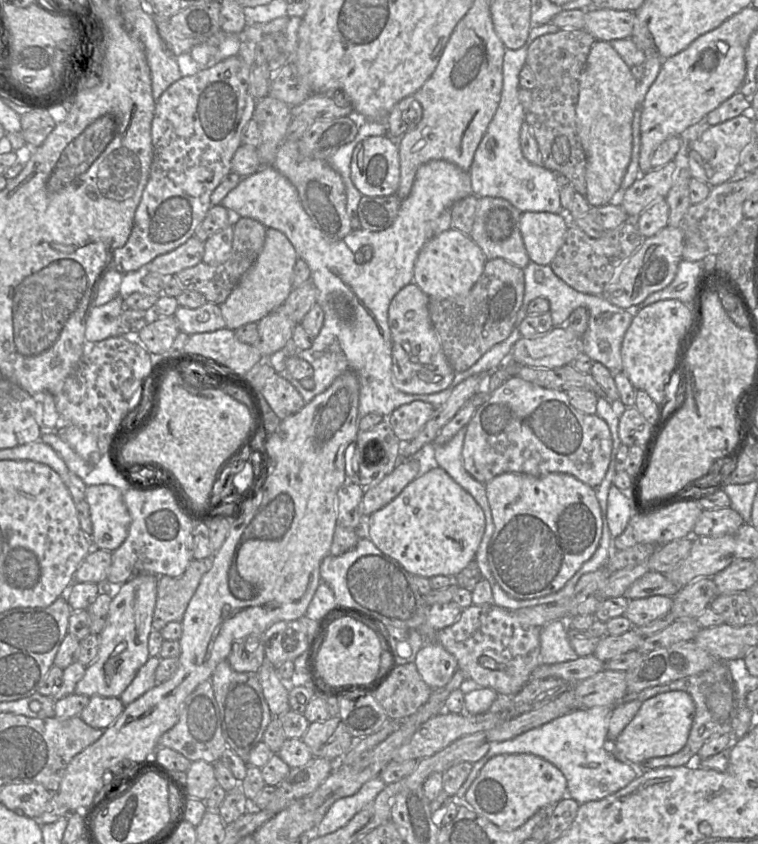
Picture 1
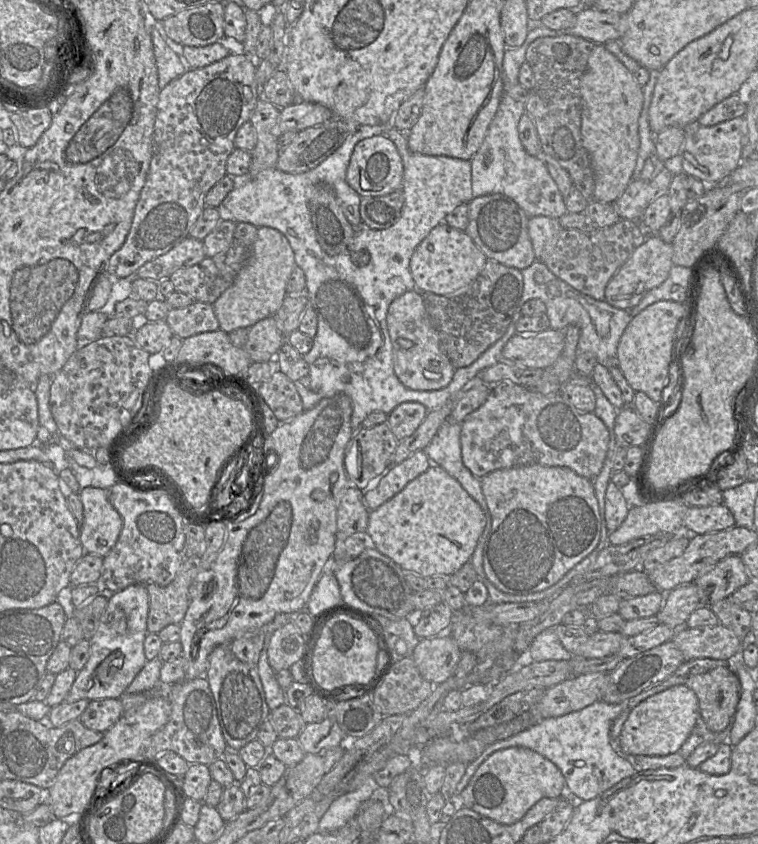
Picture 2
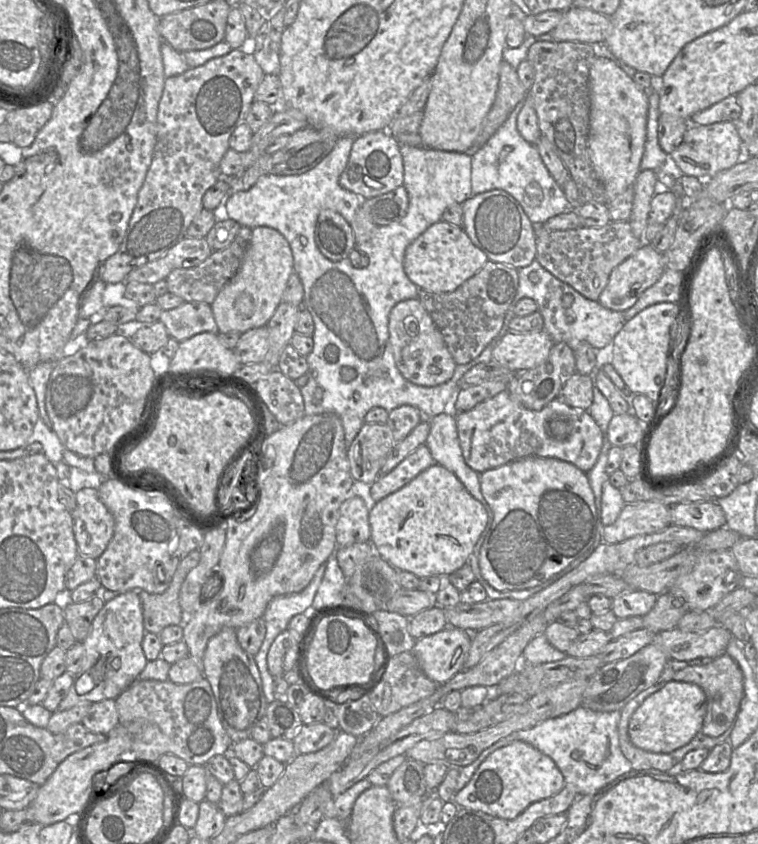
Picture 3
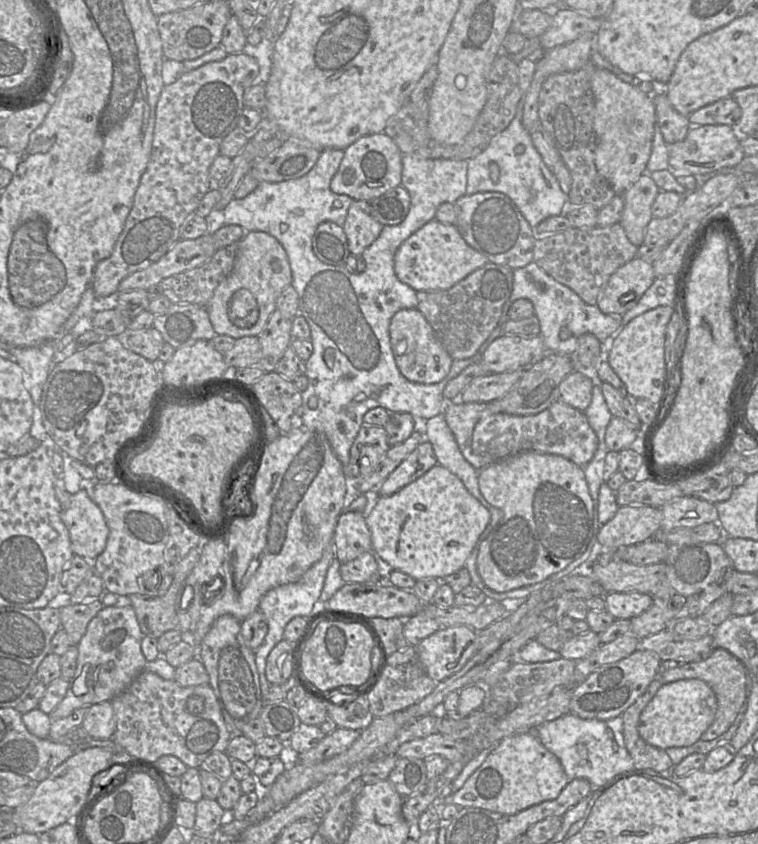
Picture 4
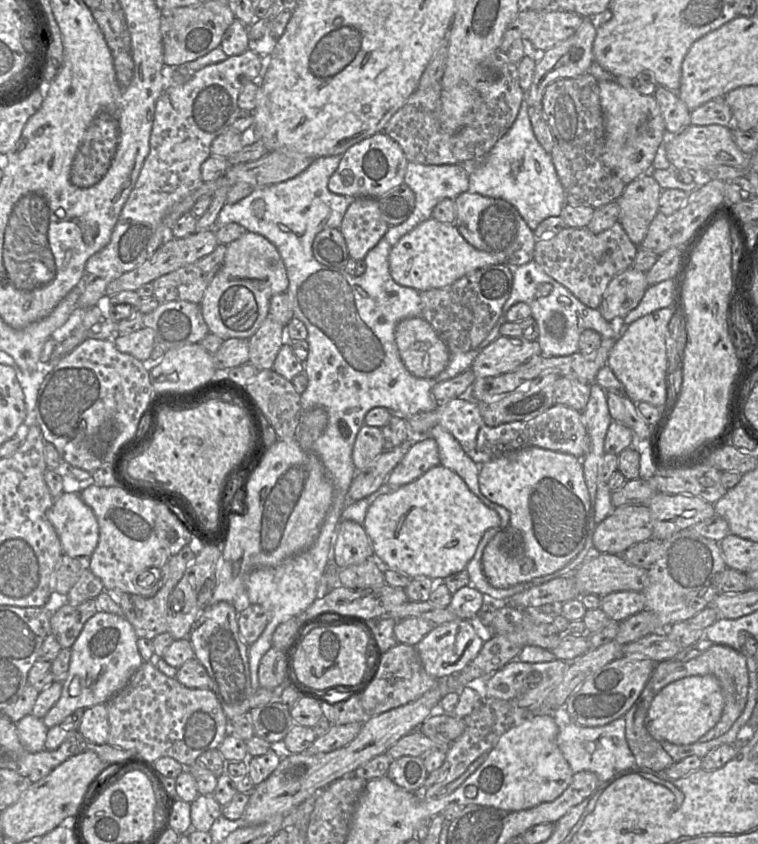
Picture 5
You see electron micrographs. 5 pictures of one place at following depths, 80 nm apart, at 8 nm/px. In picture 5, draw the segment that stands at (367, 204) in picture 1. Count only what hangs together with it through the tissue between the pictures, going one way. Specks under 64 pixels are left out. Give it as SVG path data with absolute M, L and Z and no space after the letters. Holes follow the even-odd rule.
M405 183L378 198L382 218L389 226L406 221L415 207L416 196Z

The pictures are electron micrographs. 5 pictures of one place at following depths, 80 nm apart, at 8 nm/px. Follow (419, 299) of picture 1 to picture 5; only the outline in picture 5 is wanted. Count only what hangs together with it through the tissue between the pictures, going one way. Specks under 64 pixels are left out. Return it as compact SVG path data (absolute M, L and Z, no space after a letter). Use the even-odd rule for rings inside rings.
M422 316L401 320L395 340L405 367L418 378L433 378L448 365L448 347Z

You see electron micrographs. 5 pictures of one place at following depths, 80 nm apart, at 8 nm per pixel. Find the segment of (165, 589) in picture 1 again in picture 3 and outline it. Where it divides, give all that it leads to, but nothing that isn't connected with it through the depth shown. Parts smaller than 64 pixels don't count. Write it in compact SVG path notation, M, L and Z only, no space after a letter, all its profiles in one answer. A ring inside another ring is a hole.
M193 550L182 558L170 585L163 593L151 594L145 590L138 591L146 632L159 634L169 625L182 625L183 612L179 602L180 589L187 574L198 565L199 560L199 550Z

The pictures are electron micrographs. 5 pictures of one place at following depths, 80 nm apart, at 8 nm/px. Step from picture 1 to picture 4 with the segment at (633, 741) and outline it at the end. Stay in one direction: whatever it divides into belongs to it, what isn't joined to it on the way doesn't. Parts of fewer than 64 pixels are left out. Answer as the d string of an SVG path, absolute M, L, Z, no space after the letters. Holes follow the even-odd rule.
M682 679L662 685L641 712L638 732L648 744L667 749L690 746L698 741L714 720L717 698L703 680Z

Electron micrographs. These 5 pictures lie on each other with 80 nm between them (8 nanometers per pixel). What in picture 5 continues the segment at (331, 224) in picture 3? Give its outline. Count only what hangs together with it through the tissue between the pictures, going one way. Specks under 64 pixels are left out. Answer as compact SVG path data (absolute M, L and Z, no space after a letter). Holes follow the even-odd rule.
M325 228L314 238L312 250L318 262L329 267L344 268L350 256L340 229Z

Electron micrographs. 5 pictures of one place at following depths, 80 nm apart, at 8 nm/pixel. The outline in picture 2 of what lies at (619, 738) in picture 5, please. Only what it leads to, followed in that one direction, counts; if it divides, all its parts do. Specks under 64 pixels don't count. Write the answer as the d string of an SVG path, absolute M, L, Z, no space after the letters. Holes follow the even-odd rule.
M596 701L579 711L543 719L508 739L491 744L493 750L486 759L494 752L510 747L531 749L550 760L561 770L566 780L566 793L572 800L579 802L594 799L624 778L638 773L611 746L612 723L626 709L627 701L619 704Z

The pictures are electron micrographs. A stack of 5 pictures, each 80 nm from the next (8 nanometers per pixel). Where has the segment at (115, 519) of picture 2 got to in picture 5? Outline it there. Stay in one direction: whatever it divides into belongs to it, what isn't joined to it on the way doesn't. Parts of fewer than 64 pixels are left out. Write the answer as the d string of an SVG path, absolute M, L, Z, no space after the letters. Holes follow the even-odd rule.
M63 492L54 499L46 516L58 535L64 554L70 557L92 555L99 541L99 525L80 493Z

